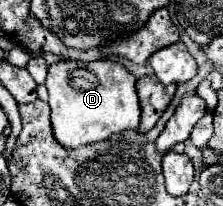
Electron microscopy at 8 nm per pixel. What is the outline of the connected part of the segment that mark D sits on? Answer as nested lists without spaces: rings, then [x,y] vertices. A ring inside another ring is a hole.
[[[61,60],[49,66],[47,90],[51,106],[53,134],[65,148],[79,148],[109,138],[111,134],[139,126],[139,98],[135,90],[137,78],[113,60]]]

